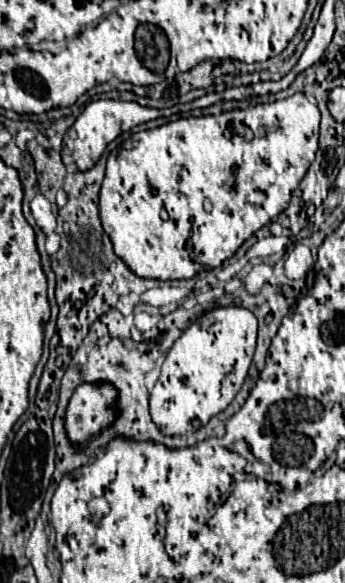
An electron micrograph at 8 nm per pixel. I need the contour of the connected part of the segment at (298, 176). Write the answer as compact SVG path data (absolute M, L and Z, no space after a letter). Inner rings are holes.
M296 92L294 96L288 96L284 100L276 100L276 102L268 102L268 104L256 104L256 106L246 108L246 110L230 110L230 112L220 112L220 114L214 114L214 116L200 116L200 118L196 118L196 116L180 118L180 120L168 122L164 126L132 134L132 148L122 148L120 146L120 148L110 152L108 164L106 164L106 176L104 176L104 182L102 182L102 188L99 192L98 208L100 208L102 228L114 244L114 252L128 264L128 268L134 274L138 274L142 278L156 278L156 280L192 278L194 274L198 274L204 268L220 266L224 260L234 256L234 252L244 244L244 240L248 240L256 230L270 224L280 212L286 210L286 206L290 202L290 196L292 196L292 190L298 188L300 180L304 178L310 164L314 162L314 154L318 150L318 132L320 132L320 110L318 110L318 106L312 104L306 98L304 92ZM246 132L250 132L254 136L246 140L244 138ZM240 170L242 170L242 180L236 180L236 172L240 174ZM150 186L158 190L158 196L150 194ZM162 206L170 214L168 220L160 218L160 208Z

